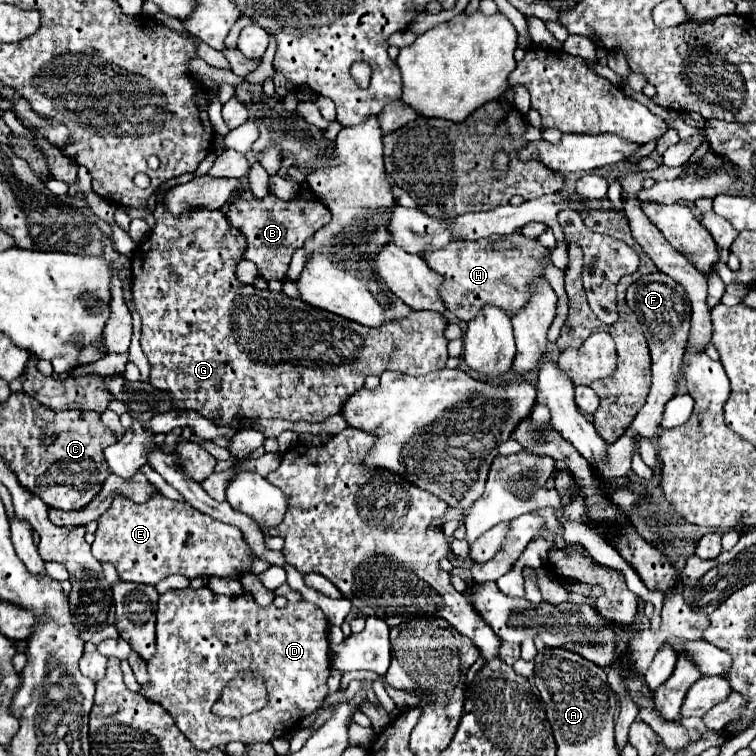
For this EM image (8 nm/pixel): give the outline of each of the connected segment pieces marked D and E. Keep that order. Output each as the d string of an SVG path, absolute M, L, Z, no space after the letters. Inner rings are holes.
M206 586L194 590L194 588L184 588L184 590L170 590L166 594L159 596L158 608L156 610L156 654L152 656L152 660L146 662L148 664L148 676L150 676L150 682L140 686L140 694L156 704L160 704L162 708L166 708L172 718L176 720L178 728L184 732L184 736L194 744L196 750L210 750L210 748L218 748L218 746L226 746L228 742L242 742L242 744L258 744L258 742L270 742L274 740L274 736L282 738L282 736L288 736L292 734L300 720L306 718L308 714L312 714L314 710L318 710L328 694L328 688L326 688L326 678L330 674L330 644L328 644L328 620L324 616L324 612L314 606L314 604L308 604L308 602L296 602L296 604L286 604L284 608L276 608L274 604L270 606L258 606L256 600L252 598L252 594L244 592L240 596L220 596L220 594L214 594L210 592ZM236 674L254 674L254 676L260 676L264 678L264 684L266 684L266 692L268 692L268 704L258 710L258 712L252 712L244 718L220 718L218 714L212 714L212 706L218 702L224 686L228 686L228 682L232 678L236 678Z
M160 492L152 494L144 504L116 494L110 510L98 518L92 556L114 564L122 580L140 584L158 584L172 574L182 574L190 580L198 576L240 578L252 570L250 546L240 528L222 524L188 502L170 500Z

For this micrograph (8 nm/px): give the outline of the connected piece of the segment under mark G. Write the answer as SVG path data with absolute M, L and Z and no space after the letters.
M162 188L156 192L156 210L152 212L156 218L154 228L150 230L150 236L142 248L138 248L136 256L132 254L132 292L134 292L134 304L136 312L142 318L142 336L140 346L150 362L150 384L172 392L172 400L176 408L180 410L198 410L206 418L216 418L220 424L230 424L234 416L248 418L248 420L262 420L262 418L284 418L290 422L324 422L326 418L340 414L344 402L358 392L364 386L364 378L374 374L380 376L384 370L396 370L410 376L428 374L432 370L440 370L446 366L448 360L448 340L444 338L444 328L448 320L438 312L412 312L402 322L390 322L380 328L368 328L362 324L356 324L352 320L344 320L342 316L336 316L332 312L324 312L320 308L314 308L302 300L288 298L284 292L272 292L272 290L258 290L256 286L240 284L236 278L236 266L244 260L246 250L246 238L240 234L240 230L232 228L226 214L222 210L188 210L188 214L180 214L180 218L168 214L168 208L164 206L164 194L168 188Z

